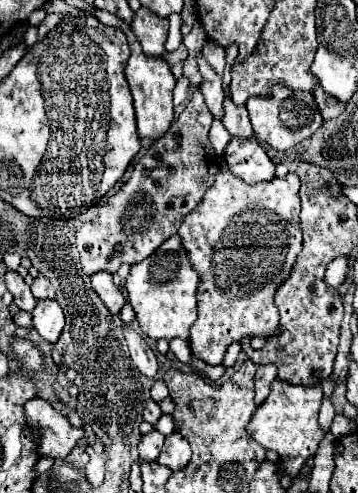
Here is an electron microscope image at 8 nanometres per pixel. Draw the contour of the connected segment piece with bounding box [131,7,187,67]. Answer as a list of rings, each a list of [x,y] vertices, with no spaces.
[[[145,7],[135,11],[133,17],[135,19],[131,21],[131,31],[139,39],[145,55],[163,57],[171,67],[178,61],[184,61],[187,58],[187,48],[183,44],[174,52],[165,51],[169,19],[163,19]]]

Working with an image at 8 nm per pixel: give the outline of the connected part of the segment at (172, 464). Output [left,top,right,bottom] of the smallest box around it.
[157,431,191,471]

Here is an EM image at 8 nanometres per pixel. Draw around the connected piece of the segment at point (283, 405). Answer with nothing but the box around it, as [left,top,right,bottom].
[247,379,325,477]

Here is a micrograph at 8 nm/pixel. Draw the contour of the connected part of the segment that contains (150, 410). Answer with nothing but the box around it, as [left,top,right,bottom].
[143,399,161,425]

